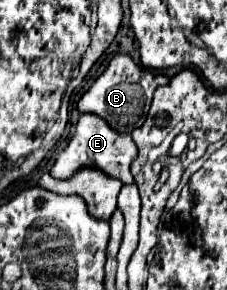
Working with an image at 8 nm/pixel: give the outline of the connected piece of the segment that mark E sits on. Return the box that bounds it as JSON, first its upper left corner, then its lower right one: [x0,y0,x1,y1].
[52,114,136,184]

